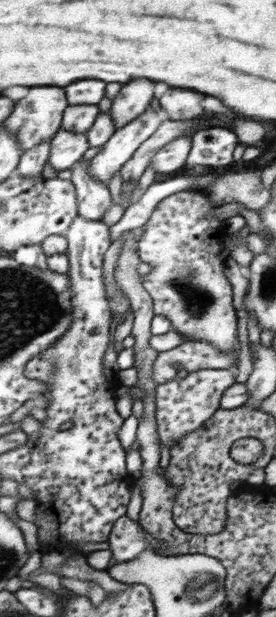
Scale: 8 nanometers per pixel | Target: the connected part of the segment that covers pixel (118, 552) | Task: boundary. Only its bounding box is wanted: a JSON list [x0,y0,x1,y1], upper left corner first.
[108,516,159,564]

